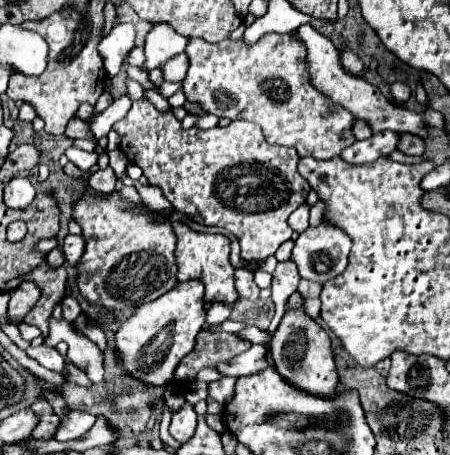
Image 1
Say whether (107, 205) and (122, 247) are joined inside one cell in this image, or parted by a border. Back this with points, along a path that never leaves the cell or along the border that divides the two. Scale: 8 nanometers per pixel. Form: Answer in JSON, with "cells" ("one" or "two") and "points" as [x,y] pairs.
{"cells":"one","points":[[119,235]]}

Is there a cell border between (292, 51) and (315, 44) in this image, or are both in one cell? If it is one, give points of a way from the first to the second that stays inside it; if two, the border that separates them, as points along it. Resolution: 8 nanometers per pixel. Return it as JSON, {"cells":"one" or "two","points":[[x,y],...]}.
{"cells":"two","points":[[293,33],[293,37],[306,49],[305,69],[314,88],[320,94],[331,99],[335,105],[348,109],[353,115]]}

